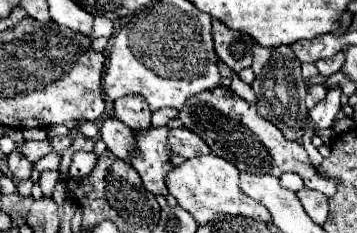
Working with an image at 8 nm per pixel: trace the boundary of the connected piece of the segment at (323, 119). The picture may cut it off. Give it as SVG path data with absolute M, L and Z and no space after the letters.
M330 88L328 94L326 94L326 100L316 104L312 110L310 110L310 120L314 122L314 132L320 130L320 128L332 128L334 120L336 120L336 114L340 110L340 88Z

